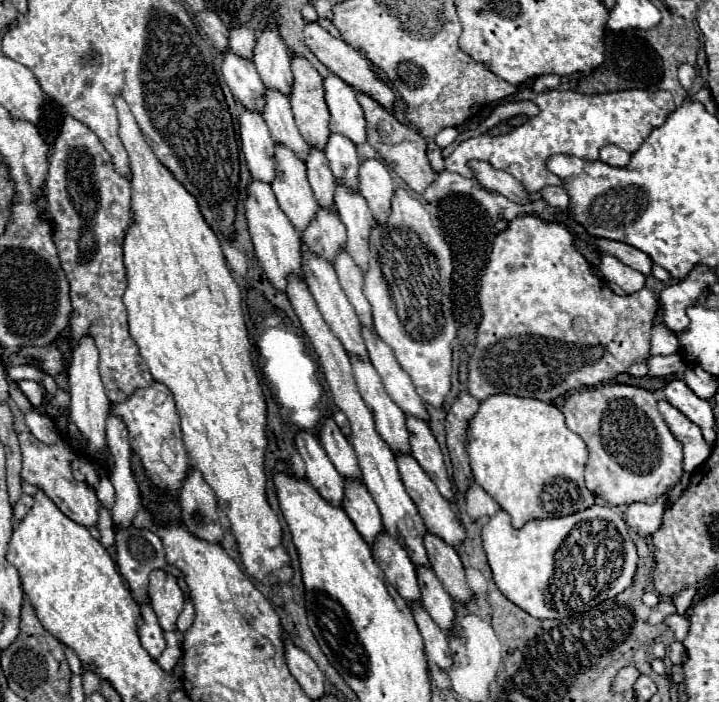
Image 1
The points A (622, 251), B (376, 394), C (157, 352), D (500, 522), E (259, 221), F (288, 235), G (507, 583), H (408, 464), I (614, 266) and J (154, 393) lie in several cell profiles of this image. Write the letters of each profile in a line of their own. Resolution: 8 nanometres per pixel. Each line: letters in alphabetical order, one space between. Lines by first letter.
A
B
C
D G
E F
H
I
J

